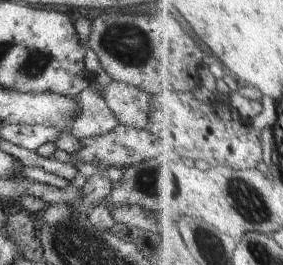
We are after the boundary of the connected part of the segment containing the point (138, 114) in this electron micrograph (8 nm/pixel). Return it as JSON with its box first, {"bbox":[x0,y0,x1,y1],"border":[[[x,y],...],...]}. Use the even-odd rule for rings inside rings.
{"bbox":[99,80,149,129],"border":[[[115,80],[101,86],[99,93],[118,124],[137,129],[145,128],[149,112],[149,93]]]}

